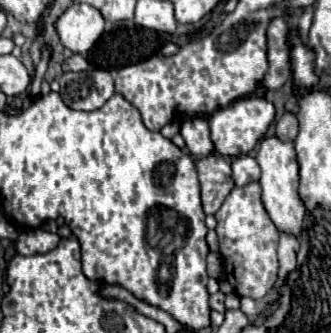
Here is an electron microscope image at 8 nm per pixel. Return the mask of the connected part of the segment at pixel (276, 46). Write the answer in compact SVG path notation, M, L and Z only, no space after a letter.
M274 18L266 32L270 68L262 80L262 84L270 90L278 90L290 80L290 48L286 44L286 34L288 22L284 18Z

